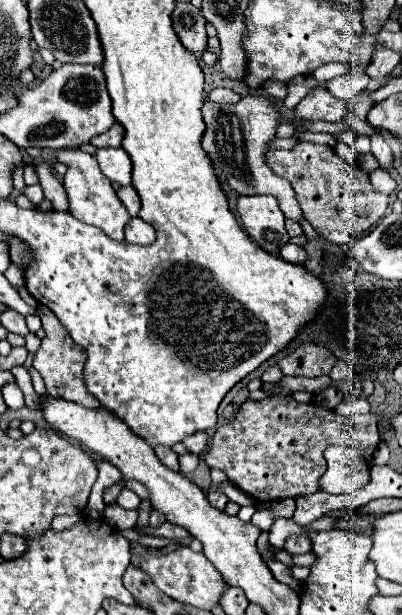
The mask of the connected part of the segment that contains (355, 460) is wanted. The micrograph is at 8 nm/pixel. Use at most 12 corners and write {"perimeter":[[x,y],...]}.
{"perimeter":[[329,446],[323,492],[351,494],[369,484],[355,448]]}

